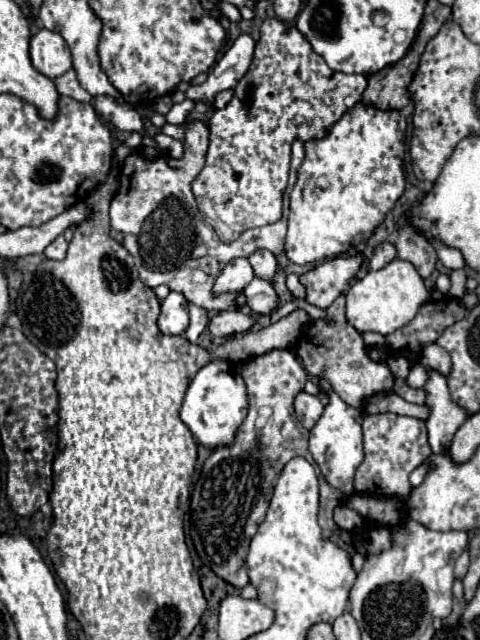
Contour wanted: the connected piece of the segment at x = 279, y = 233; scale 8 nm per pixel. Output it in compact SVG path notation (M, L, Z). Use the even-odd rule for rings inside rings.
M185 121L185 139L183 139L183 157L173 159L169 155L159 157L145 157L141 149L133 149L121 167L121 183L111 199L111 233L113 237L133 255L135 267L139 271L139 279L147 287L167 285L171 291L179 291L191 301L193 305L205 311L223 311L235 309L235 295L237 293L223 293L215 297L211 293L211 285L215 277L223 271L223 267L235 257L249 257L257 249L269 247L283 247L285 243L289 209L289 197L296 180L297 171L305 157L303 143L293 143L288 186L283 196L283 213L275 225L259 227L255 231L243 231L237 241L223 243L213 241L213 229L201 229L203 221L197 209L197 201L191 193L191 181L195 173L203 169L203 157L207 153L209 129L201 121Z

